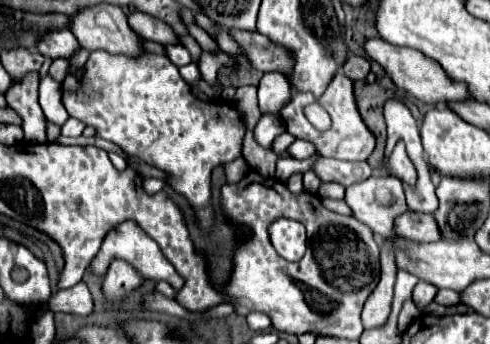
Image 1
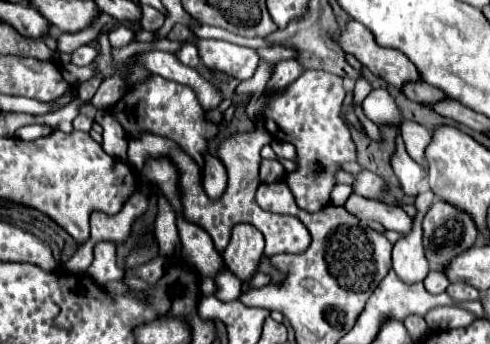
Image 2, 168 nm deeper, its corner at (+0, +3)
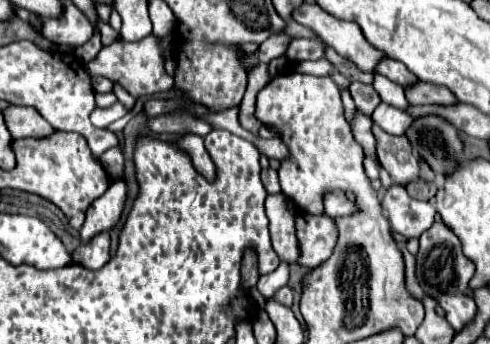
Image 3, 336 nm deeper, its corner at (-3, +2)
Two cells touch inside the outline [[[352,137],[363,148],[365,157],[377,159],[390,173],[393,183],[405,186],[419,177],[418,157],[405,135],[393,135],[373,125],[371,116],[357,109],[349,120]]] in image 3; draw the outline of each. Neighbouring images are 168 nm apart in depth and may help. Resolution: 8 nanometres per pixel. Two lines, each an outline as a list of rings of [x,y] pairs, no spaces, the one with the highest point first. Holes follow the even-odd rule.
[[[357,109],[349,120],[352,137],[363,148],[365,157],[377,159],[376,138],[373,134],[373,123],[371,116],[362,114]]]
[[[373,125],[376,138],[377,161],[390,173],[393,183],[405,186],[419,177],[418,157],[405,135],[393,135]]]

